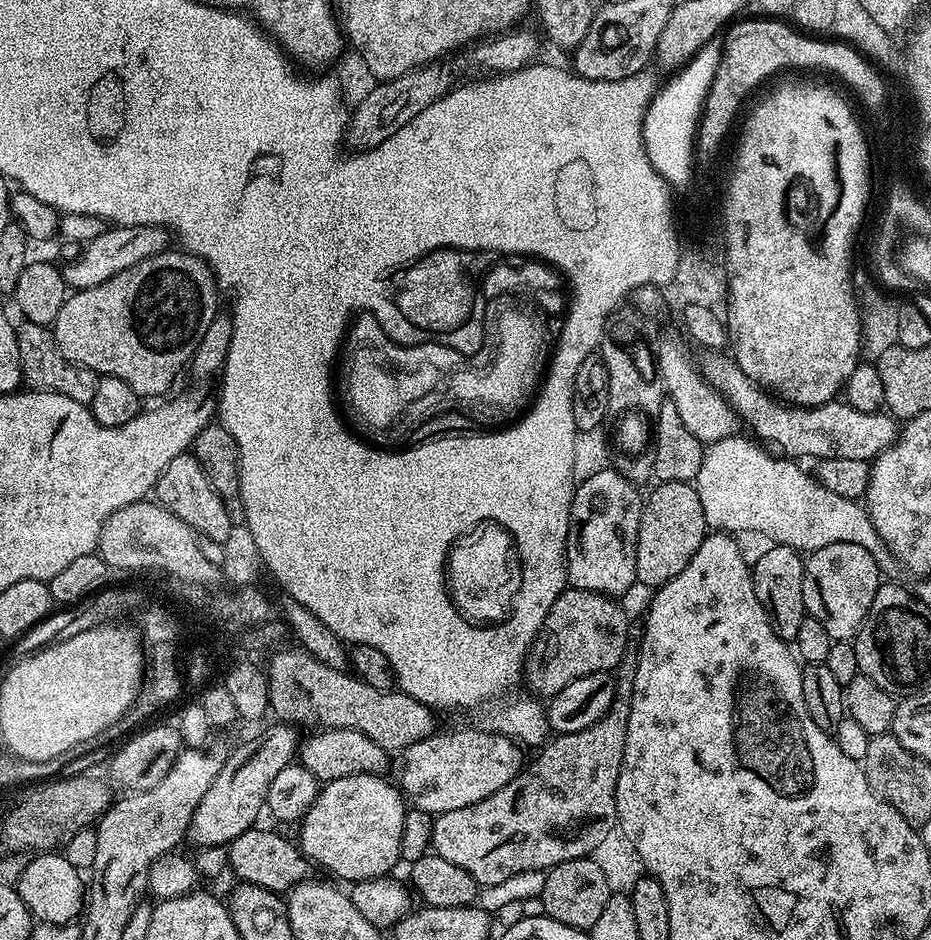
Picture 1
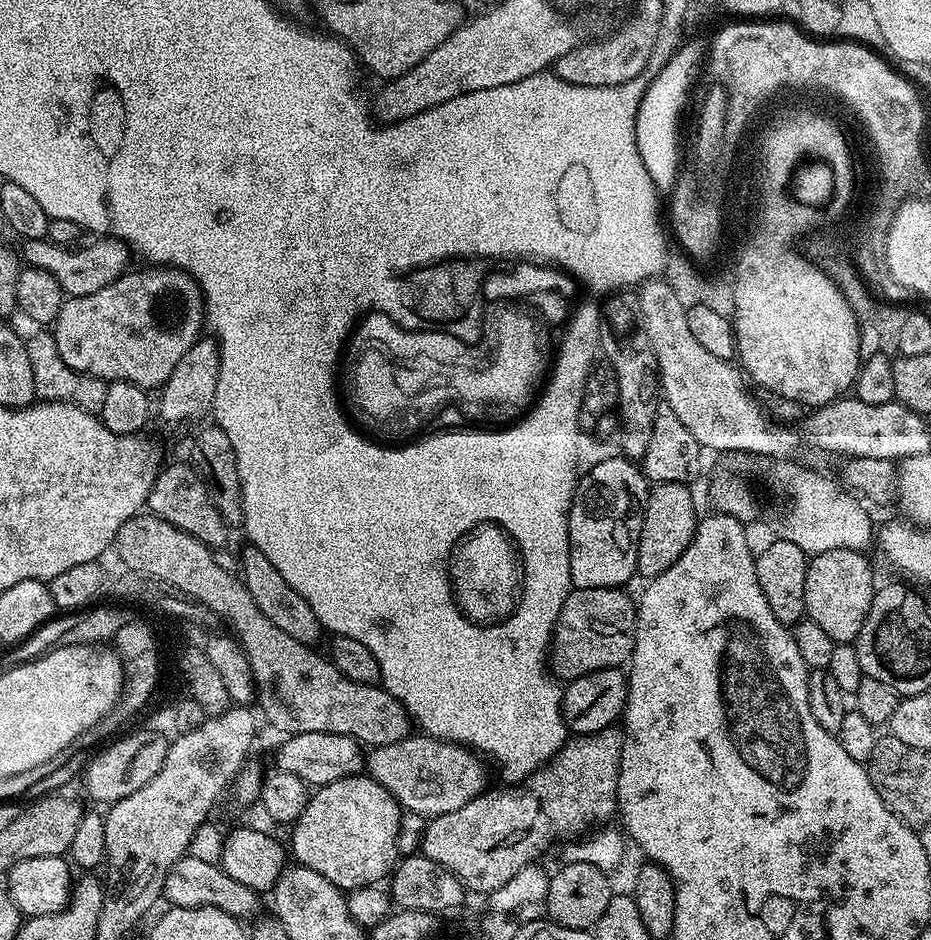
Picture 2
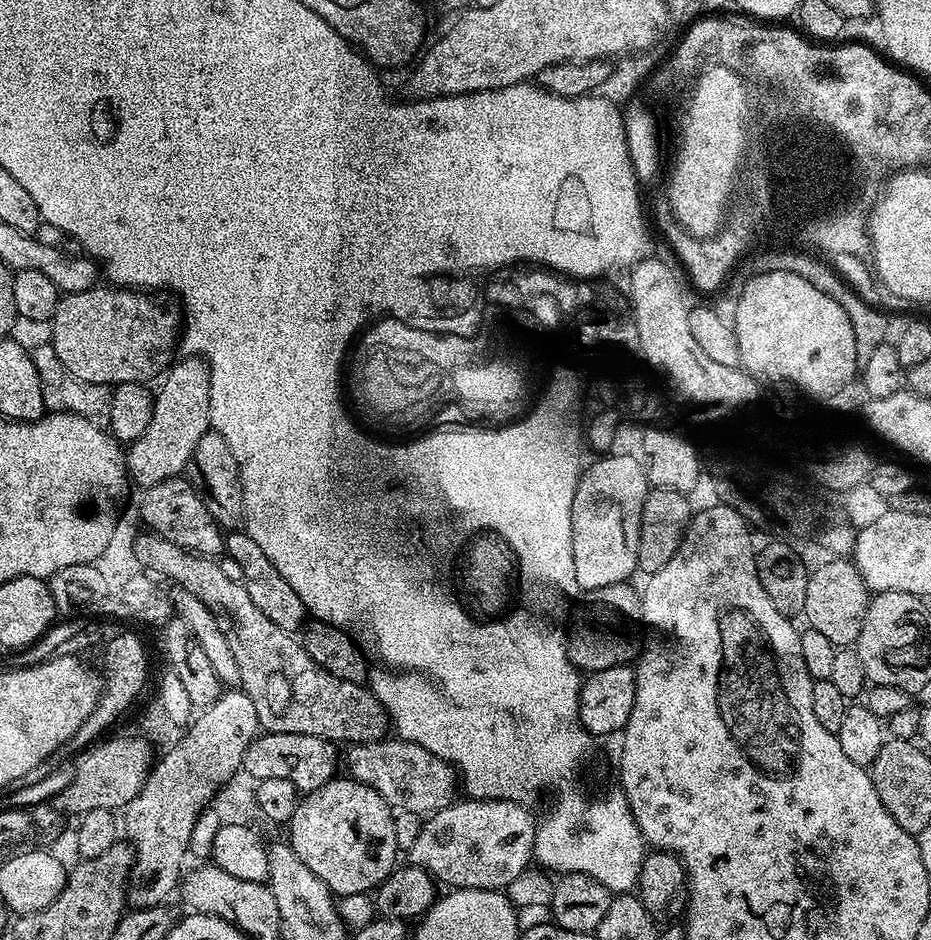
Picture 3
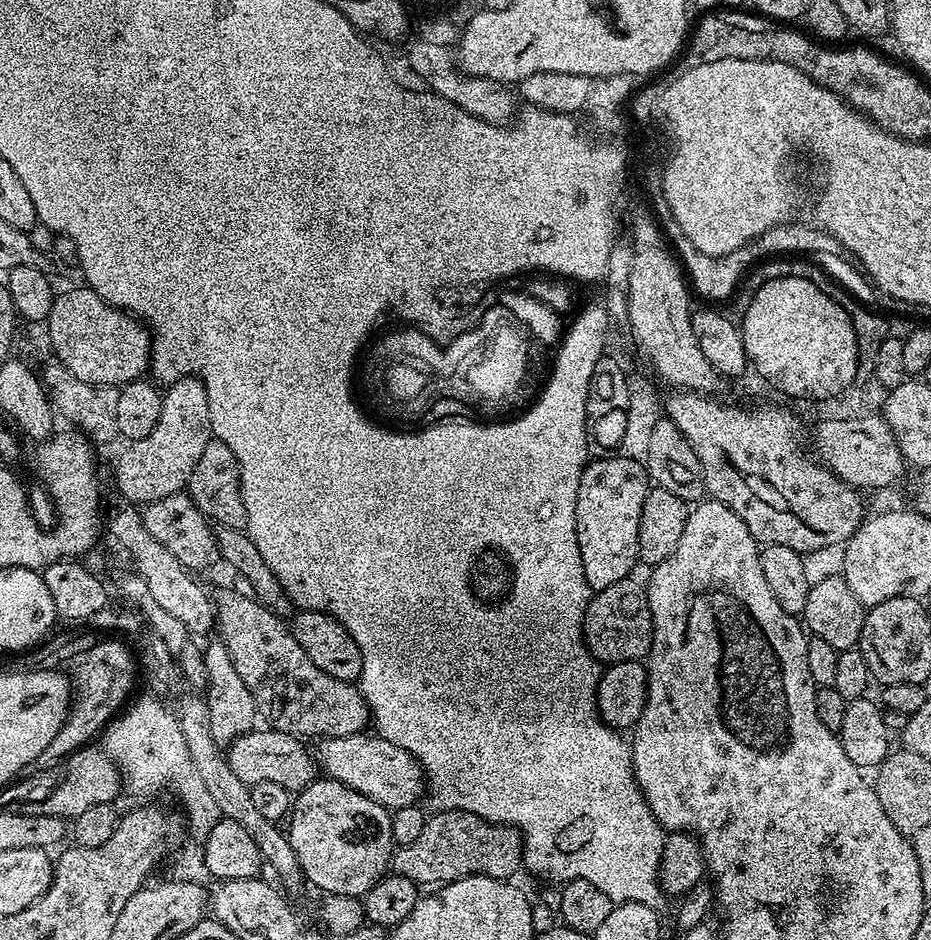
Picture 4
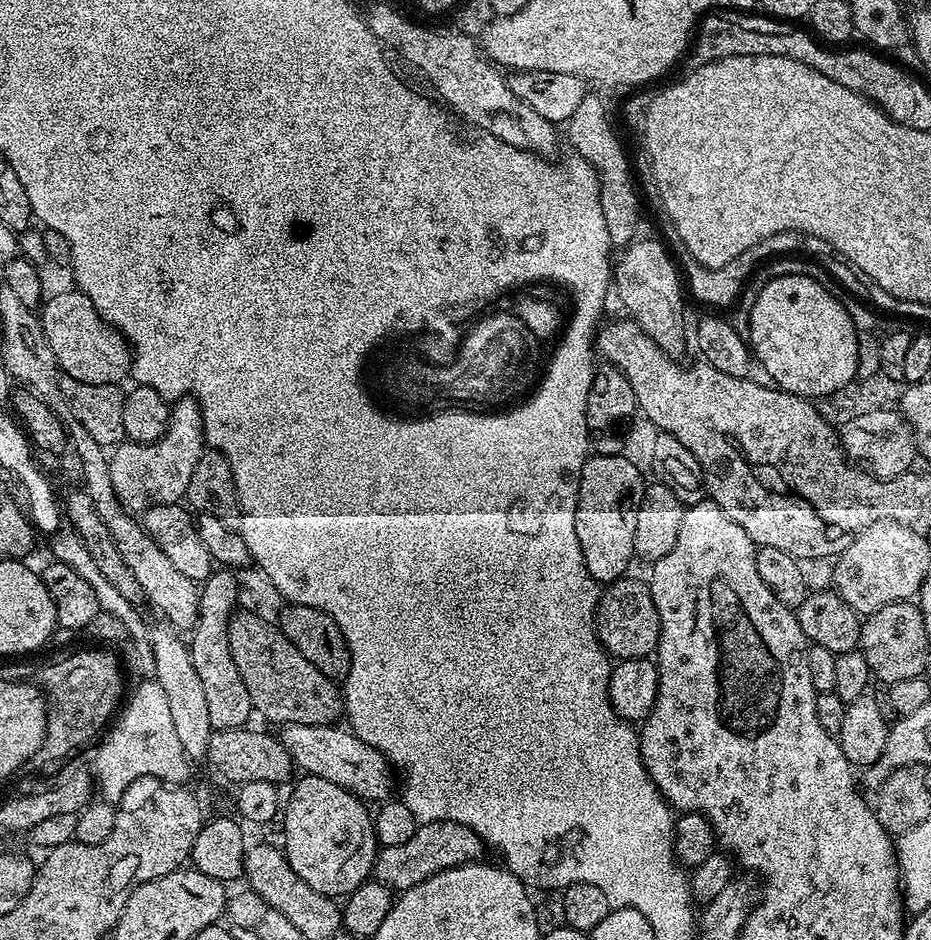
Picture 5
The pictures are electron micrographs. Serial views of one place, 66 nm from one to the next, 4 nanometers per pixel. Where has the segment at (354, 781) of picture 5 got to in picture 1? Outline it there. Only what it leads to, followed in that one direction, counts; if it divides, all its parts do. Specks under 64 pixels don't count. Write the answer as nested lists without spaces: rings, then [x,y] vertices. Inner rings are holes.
[[[460,728],[457,732],[437,730],[432,735],[422,738],[422,742],[414,742],[414,746],[405,748],[400,760],[400,780],[398,787],[415,807],[433,814],[462,810],[462,806],[470,806],[474,802],[482,802],[482,798],[490,798],[502,786],[506,786],[525,767],[525,749],[508,736],[501,736],[495,730],[479,732],[476,728]]]

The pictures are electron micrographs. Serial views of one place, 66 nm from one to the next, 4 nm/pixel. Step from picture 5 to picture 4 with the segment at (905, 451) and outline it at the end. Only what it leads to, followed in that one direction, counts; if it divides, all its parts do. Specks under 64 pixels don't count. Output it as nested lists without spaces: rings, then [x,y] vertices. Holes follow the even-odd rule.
[[[877,414],[854,421],[820,422],[820,456],[819,463],[846,482],[851,488],[888,488],[906,469],[906,461],[899,450],[890,426],[883,415]]]

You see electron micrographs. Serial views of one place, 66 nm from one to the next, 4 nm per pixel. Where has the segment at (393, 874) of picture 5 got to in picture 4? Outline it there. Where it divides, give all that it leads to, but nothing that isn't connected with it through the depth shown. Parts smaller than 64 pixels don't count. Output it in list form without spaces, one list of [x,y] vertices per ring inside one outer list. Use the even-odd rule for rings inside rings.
[[[436,812],[424,821],[418,839],[405,848],[397,847],[392,853],[390,868],[395,875],[408,878],[417,886],[443,886],[467,876],[485,876],[508,880],[516,871],[521,871],[524,842],[518,829],[511,824],[492,824],[489,820],[478,818],[472,812]]]

